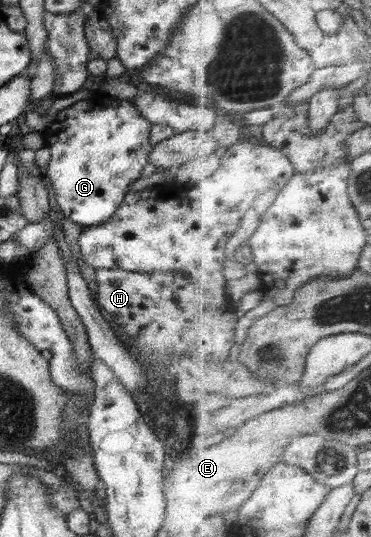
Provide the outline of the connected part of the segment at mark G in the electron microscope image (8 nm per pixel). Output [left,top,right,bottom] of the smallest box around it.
[41,92,153,227]

